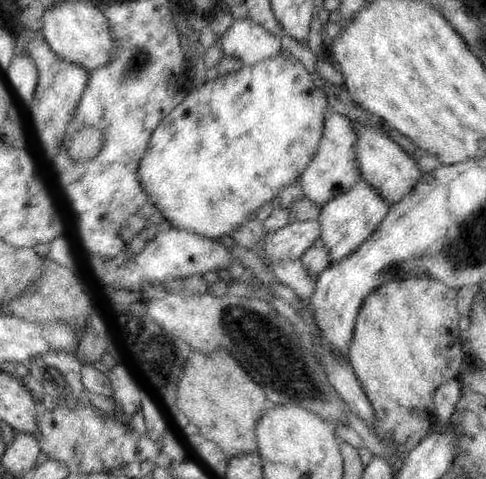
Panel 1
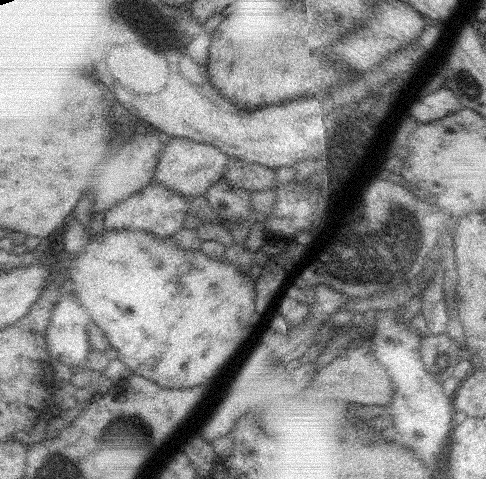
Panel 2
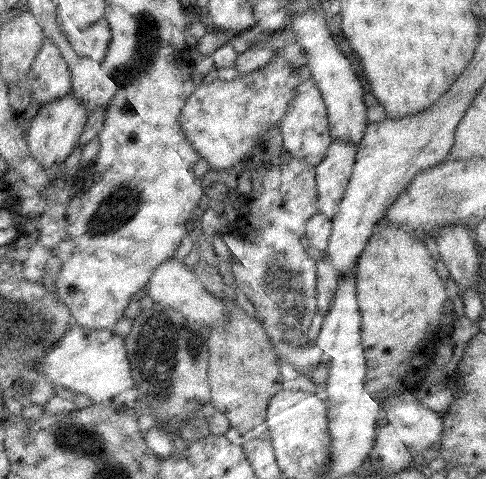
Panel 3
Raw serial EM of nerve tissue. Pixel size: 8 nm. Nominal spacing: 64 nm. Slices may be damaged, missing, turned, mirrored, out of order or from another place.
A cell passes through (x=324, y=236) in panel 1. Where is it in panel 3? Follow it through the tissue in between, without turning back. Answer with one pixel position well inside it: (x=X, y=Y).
(x=332, y=176)

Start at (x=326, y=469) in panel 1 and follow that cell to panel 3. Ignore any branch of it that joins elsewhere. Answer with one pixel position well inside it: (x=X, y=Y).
(x=296, y=421)

